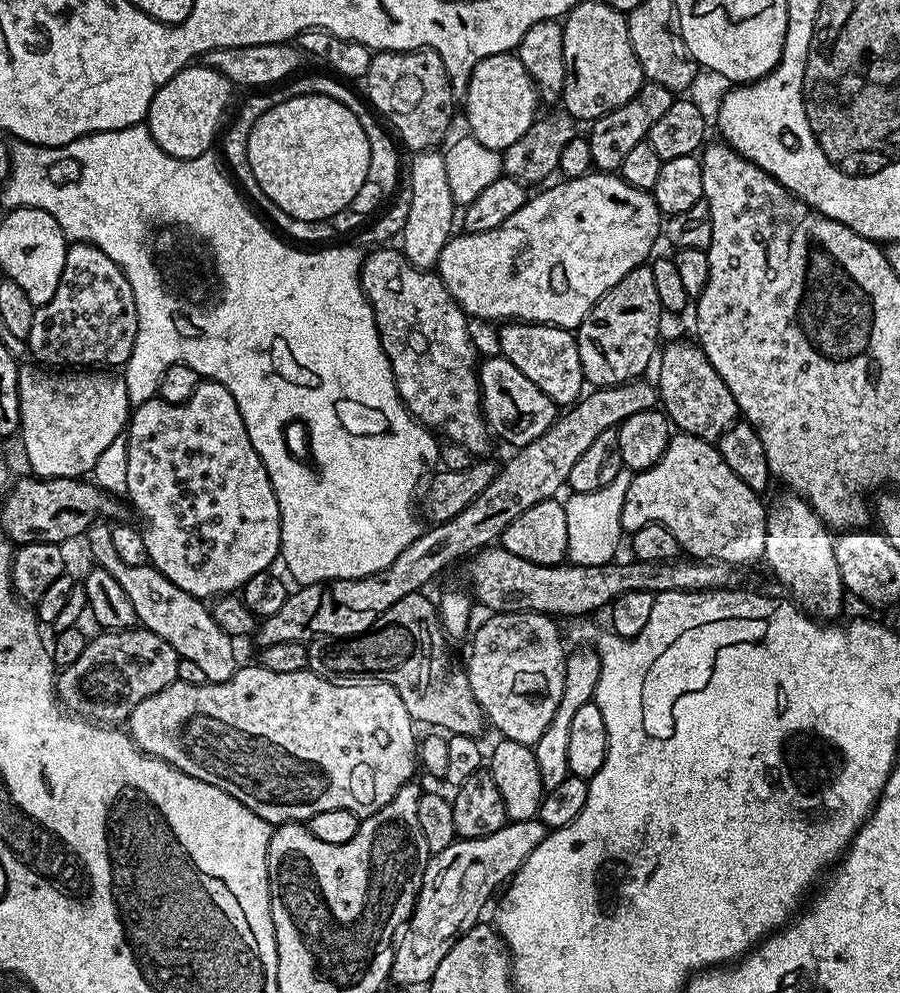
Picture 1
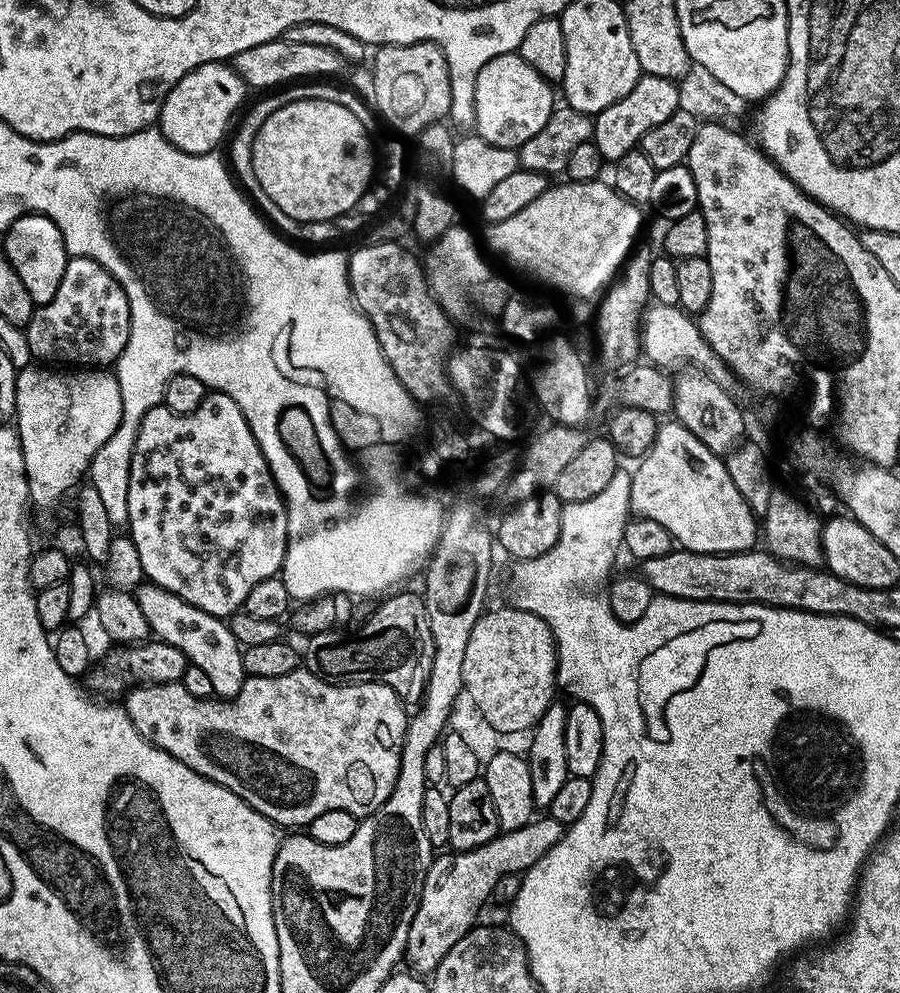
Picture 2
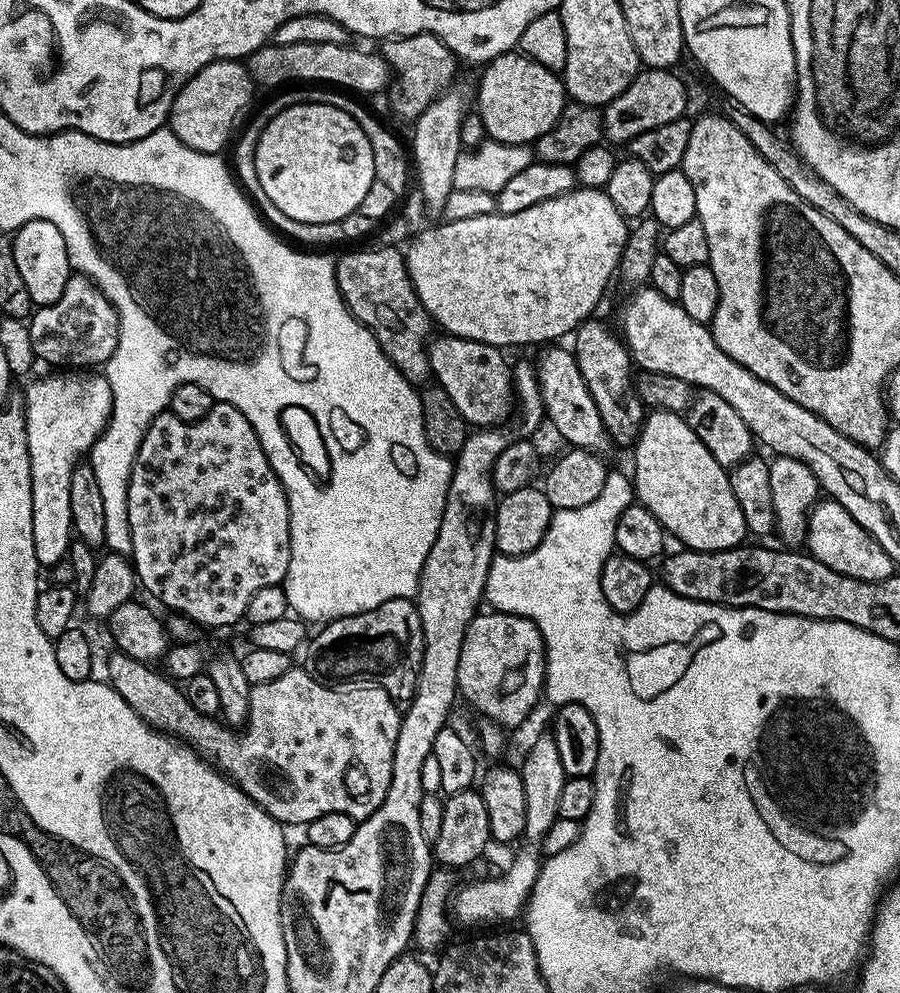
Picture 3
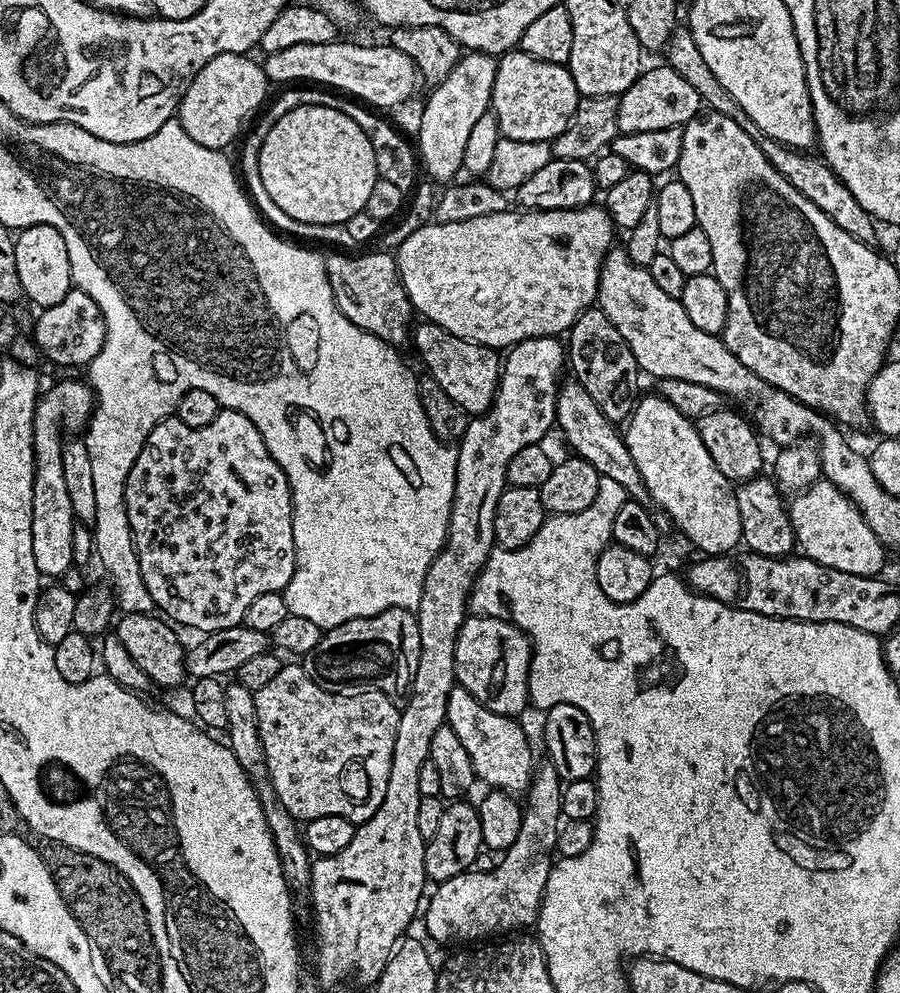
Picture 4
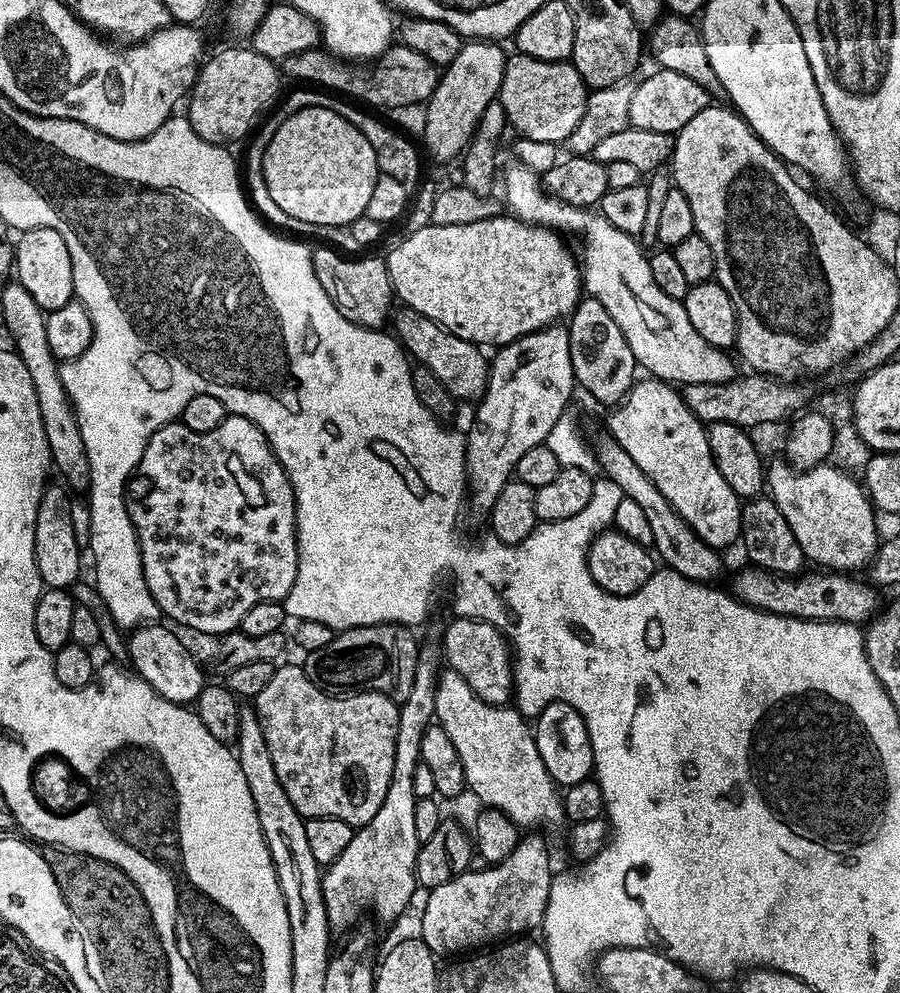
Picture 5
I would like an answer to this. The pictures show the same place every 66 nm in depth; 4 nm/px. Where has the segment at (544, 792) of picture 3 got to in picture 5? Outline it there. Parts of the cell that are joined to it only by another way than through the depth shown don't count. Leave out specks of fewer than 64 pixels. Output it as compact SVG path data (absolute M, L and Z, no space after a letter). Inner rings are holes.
M521 835L518 846L500 864L483 869L485 872L469 870L442 882L442 886L431 889L424 900L424 913L420 916L419 939L430 946L437 957L444 958L447 952L464 954L469 950L480 950L485 946L495 945L505 938L516 938L528 934L531 928L539 929L544 922L546 902L550 898L550 886L554 869L552 856L548 853L548 844L540 836Z

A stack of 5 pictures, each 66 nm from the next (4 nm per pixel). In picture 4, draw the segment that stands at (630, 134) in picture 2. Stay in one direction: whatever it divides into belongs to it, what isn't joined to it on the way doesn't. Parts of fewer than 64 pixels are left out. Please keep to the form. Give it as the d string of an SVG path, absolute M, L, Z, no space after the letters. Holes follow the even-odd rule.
M669 66L641 71L640 76L617 99L618 133L639 134L689 124L701 115L702 101L693 86Z

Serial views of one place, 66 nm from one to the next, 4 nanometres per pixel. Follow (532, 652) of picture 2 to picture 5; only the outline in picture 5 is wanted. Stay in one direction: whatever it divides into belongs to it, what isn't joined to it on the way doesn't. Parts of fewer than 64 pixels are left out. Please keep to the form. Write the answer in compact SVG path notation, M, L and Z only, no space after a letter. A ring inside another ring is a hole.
M453 619L453 624L444 632L442 656L447 667L456 672L487 704L507 705L514 696L512 661L514 659L507 636L485 620Z

